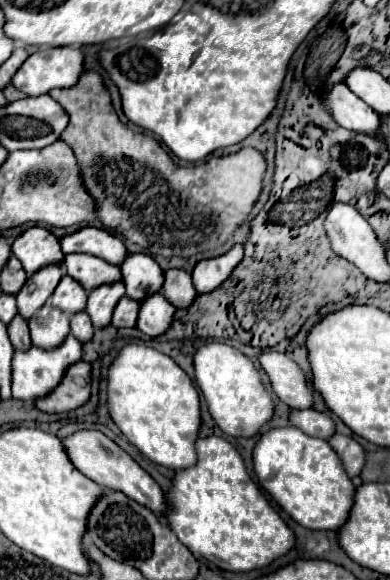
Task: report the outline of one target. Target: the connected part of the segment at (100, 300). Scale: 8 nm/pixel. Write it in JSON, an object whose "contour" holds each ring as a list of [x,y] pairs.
{"contour":[[[123,282],[107,284],[103,288],[95,288],[95,292],[89,292],[89,302],[85,312],[91,316],[95,328],[107,328],[111,324],[113,308],[123,296],[125,296]]]}

